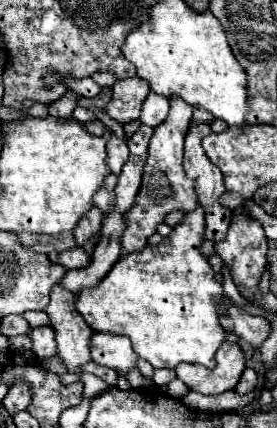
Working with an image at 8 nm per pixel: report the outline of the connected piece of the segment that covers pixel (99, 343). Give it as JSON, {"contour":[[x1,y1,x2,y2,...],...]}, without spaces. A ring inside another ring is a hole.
{"contour":[[94,332,90,352,92,352,92,360,96,364,108,366,108,368,122,372,122,374,134,370,136,362,138,362,138,356,134,354,130,340,122,338,122,336]]}

